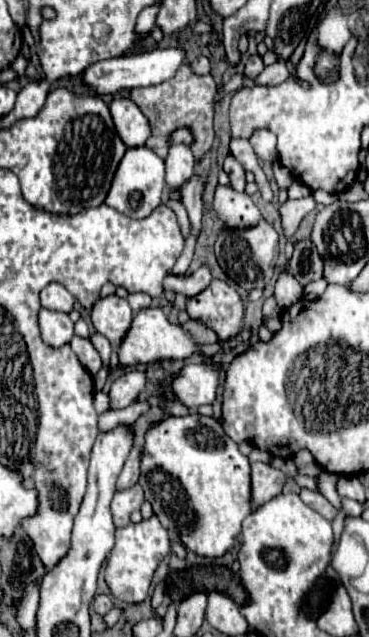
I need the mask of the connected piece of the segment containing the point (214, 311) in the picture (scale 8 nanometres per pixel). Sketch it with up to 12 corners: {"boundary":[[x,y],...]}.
{"boundary":[[222,280],[188,298],[192,320],[220,342],[240,332],[244,306]]}

